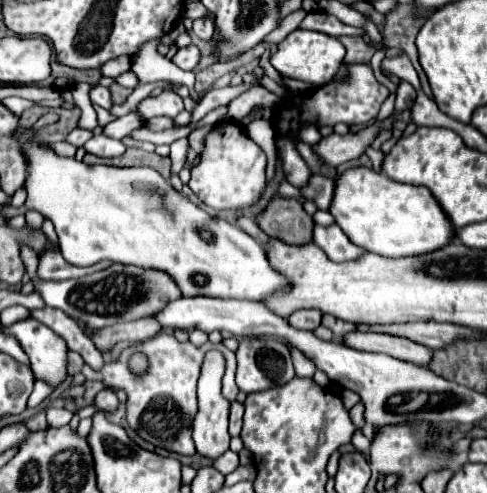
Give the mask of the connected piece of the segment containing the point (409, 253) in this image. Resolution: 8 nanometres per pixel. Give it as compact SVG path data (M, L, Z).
M365 167L349 169L337 177L331 215L355 245L383 257L417 257L443 249L455 239L453 223L449 223L449 217L429 189L397 183Z

